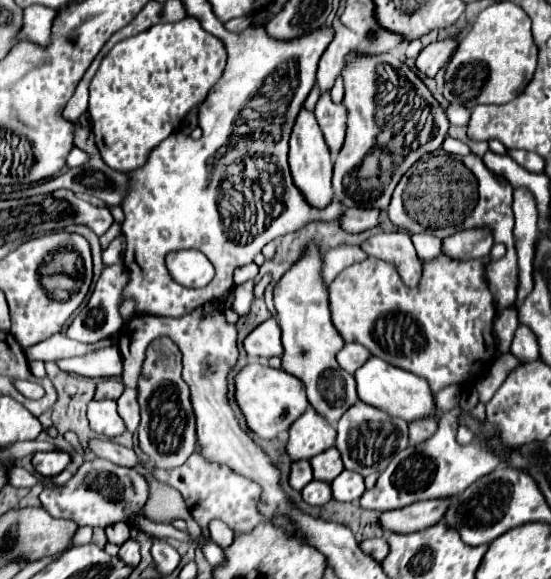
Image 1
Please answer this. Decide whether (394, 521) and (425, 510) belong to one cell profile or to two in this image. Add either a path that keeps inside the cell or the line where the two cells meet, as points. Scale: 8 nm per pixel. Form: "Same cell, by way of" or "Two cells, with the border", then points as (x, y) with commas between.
Same cell, by way of (413, 522)

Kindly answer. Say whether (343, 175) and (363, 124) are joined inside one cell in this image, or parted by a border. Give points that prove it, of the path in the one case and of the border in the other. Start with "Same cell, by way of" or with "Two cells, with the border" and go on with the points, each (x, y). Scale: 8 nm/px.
Same cell, by way of (361, 150)

